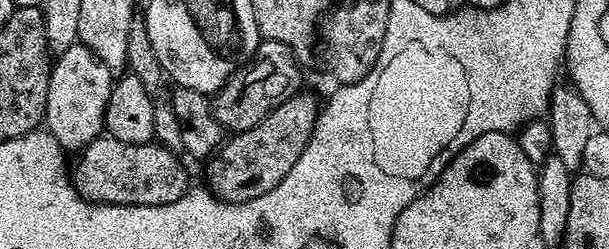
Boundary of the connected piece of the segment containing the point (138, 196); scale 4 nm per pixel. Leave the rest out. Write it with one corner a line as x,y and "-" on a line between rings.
101,136
79,151
80,163
74,166
74,185
83,198
95,204
109,202
112,206
153,206
170,204
178,200
190,188
188,174
179,162
178,154
157,144
155,141
142,144
125,144
117,138

